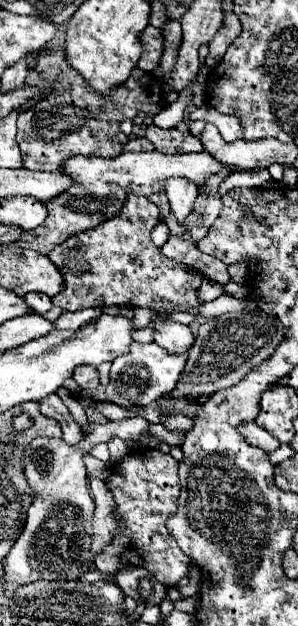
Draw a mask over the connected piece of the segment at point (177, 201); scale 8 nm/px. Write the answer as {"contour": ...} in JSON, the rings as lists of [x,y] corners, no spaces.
{"contour":[[[171,177],[171,181],[167,181],[165,185],[165,195],[169,199],[173,215],[179,221],[185,221],[199,193],[197,193],[197,185],[191,185],[191,181],[183,181],[183,177]]]}

